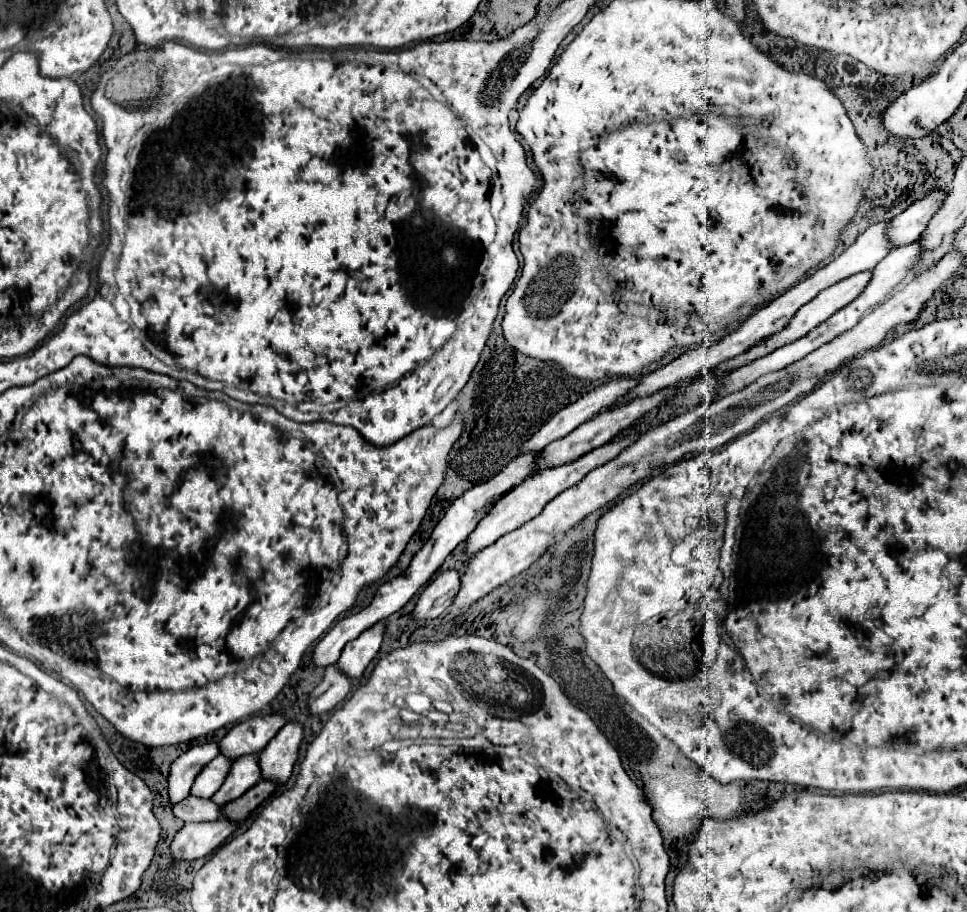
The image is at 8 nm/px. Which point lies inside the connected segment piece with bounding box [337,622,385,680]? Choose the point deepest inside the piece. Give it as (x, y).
(357, 654)

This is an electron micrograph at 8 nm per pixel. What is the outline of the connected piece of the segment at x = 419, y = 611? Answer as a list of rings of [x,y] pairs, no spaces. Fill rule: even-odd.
[[[449,568],[441,572],[433,582],[429,582],[423,594],[419,596],[413,616],[417,620],[429,620],[429,618],[441,616],[449,608],[449,604],[453,604],[455,596],[459,594],[459,586],[461,586],[459,576],[461,574],[457,568]]]

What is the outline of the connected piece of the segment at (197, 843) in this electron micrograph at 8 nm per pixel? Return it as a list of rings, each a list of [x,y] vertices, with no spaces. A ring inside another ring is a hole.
[[[225,816],[213,822],[189,822],[175,834],[171,842],[171,852],[179,860],[203,858],[219,848],[235,830],[237,822]]]

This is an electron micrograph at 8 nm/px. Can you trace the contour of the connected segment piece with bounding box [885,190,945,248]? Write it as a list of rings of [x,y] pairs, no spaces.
[[[941,190],[929,192],[925,198],[913,202],[905,212],[901,212],[893,220],[889,220],[885,236],[889,236],[889,242],[893,244],[893,248],[913,244],[925,230],[929,218],[941,206],[943,198],[945,198],[945,192],[941,192]]]

